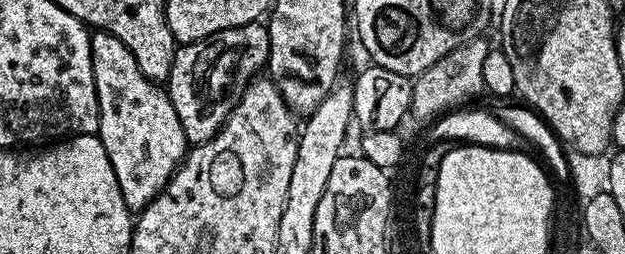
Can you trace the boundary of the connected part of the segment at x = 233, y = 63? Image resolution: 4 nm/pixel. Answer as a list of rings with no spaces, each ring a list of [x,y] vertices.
[[[262,21],[241,24],[237,28],[225,28],[213,36],[203,38],[199,42],[180,45],[176,49],[173,68],[171,75],[167,77],[165,89],[173,108],[177,108],[177,116],[181,120],[181,128],[185,128],[188,143],[208,142],[223,127],[239,102],[239,97],[247,91],[256,75],[266,67],[268,60],[269,32]]]

